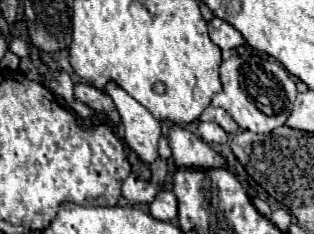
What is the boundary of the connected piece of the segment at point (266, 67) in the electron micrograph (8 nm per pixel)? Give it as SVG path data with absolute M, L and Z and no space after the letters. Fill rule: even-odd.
M258 54L230 56L220 64L220 80L224 88L220 94L212 98L212 106L224 108L242 130L268 134L284 126L284 122L288 120L296 100L296 82L280 62L276 60L270 62L266 56L258 58ZM258 70L260 70L260 84L258 84Z

